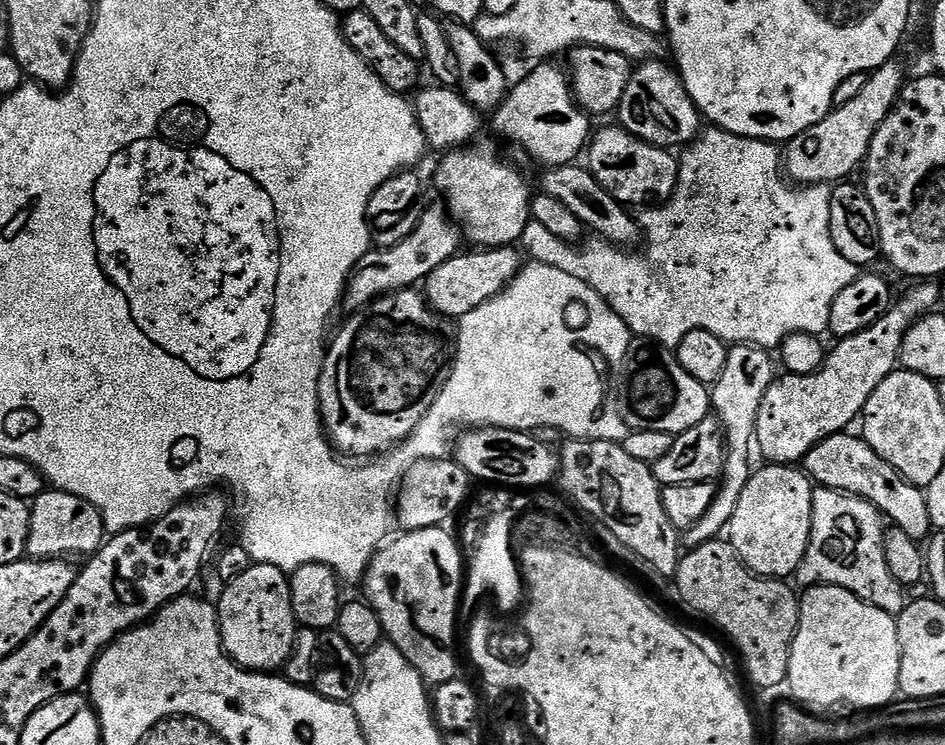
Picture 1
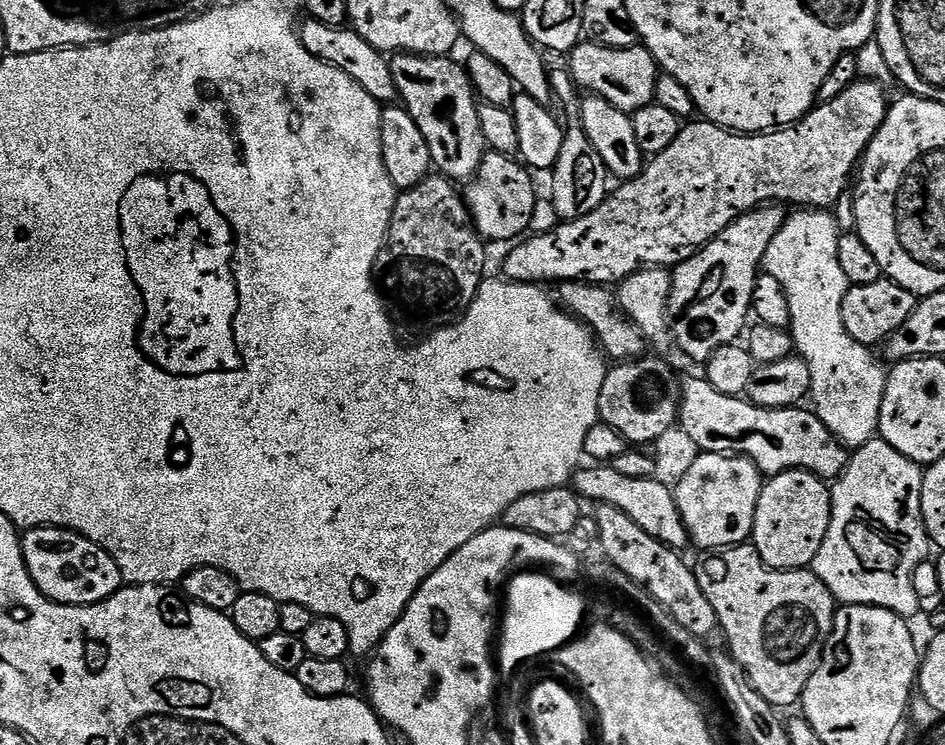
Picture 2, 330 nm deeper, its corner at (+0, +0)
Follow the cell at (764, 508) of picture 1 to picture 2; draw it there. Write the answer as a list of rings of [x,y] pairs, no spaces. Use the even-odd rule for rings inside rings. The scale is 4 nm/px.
[[[783,472],[771,477],[760,489],[750,540],[768,567],[804,570],[822,550],[831,517],[832,494],[825,481],[813,472]]]

